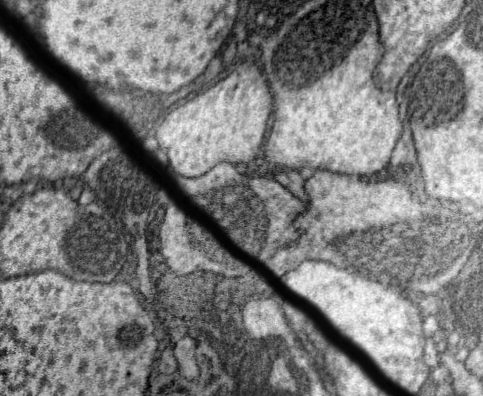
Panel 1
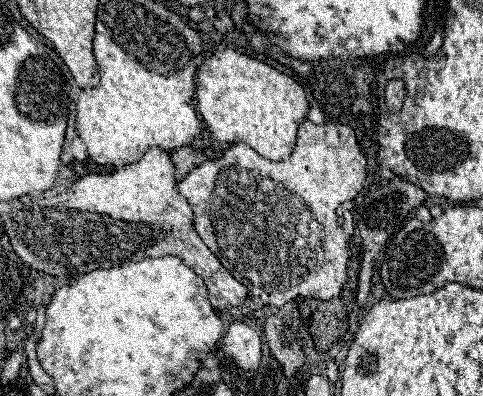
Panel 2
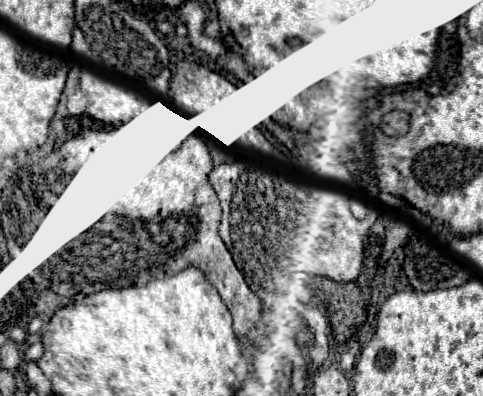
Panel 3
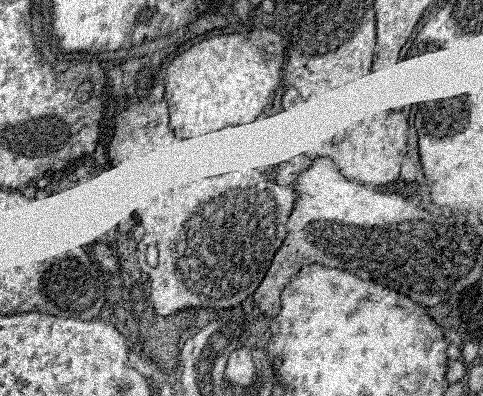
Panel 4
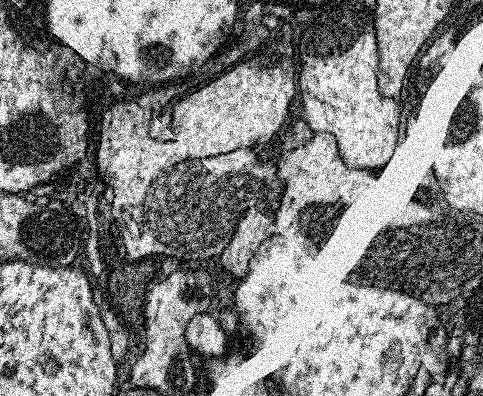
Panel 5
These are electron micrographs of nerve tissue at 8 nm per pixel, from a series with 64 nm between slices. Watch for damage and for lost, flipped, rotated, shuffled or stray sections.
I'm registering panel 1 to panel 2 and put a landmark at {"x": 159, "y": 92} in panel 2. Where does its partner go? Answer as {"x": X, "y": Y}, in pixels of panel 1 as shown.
{"x": 308, "y": 103}

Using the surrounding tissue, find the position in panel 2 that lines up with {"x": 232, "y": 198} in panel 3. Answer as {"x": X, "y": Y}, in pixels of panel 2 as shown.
{"x": 213, "y": 202}

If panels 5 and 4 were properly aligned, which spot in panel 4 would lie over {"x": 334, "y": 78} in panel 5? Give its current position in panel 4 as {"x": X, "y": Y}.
{"x": 324, "y": 69}

